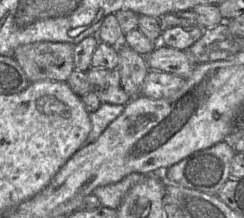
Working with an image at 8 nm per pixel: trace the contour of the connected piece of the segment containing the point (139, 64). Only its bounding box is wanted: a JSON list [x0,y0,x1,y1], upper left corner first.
[118,40,150,99]

